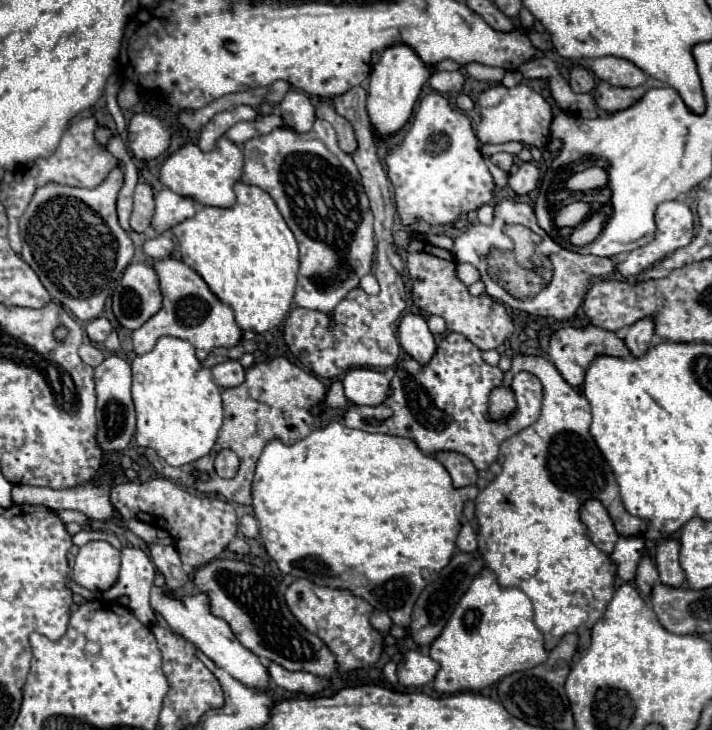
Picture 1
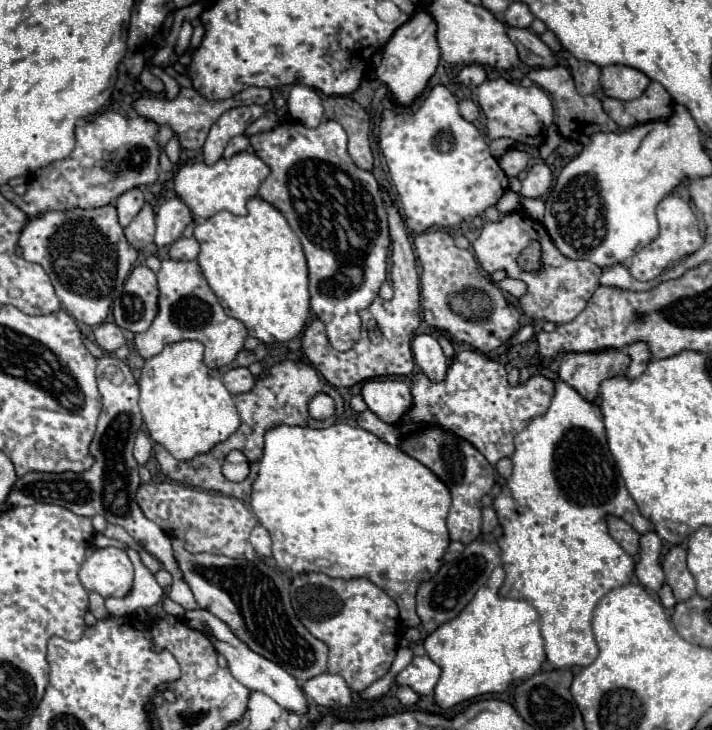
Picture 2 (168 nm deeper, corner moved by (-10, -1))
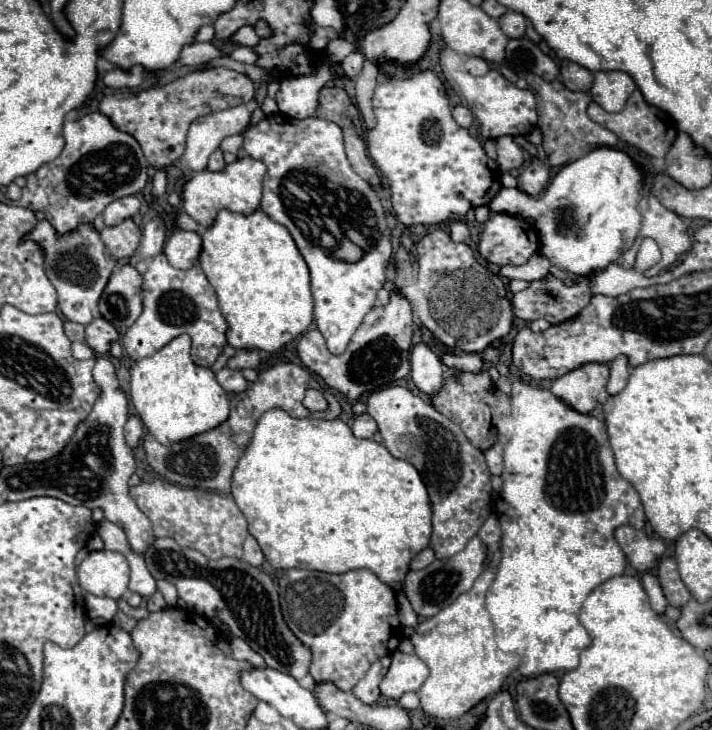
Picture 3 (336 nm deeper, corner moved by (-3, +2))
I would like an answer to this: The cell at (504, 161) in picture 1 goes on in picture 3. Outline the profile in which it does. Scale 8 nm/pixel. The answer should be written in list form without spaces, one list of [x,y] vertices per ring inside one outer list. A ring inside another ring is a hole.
[[[511,136],[497,138],[497,164],[501,170],[521,168],[523,164],[523,150]]]

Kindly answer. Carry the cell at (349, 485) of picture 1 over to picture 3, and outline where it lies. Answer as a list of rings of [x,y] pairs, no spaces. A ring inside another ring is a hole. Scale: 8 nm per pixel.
[[[273,408],[257,422],[253,438],[233,470],[231,496],[247,518],[249,534],[259,542],[271,568],[305,568],[329,574],[367,568],[397,592],[401,624],[413,628],[419,624],[403,594],[403,578],[409,572],[411,550],[419,552],[429,544],[431,506],[419,472],[409,462],[393,458],[383,444],[353,436],[351,428],[339,418],[293,418],[285,410]]]

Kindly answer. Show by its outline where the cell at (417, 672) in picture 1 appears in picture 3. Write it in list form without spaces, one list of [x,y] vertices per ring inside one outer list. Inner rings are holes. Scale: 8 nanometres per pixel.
[[[395,650],[391,654],[391,666],[379,684],[381,696],[399,700],[405,692],[419,692],[421,684],[427,680],[429,668],[415,654],[403,654]]]

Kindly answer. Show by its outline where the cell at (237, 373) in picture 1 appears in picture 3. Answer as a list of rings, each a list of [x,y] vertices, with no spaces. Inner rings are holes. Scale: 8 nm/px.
[[[221,368],[217,372],[217,382],[221,384],[221,388],[229,394],[237,394],[243,392],[247,388],[247,380],[243,378],[241,370],[231,370],[231,368]]]

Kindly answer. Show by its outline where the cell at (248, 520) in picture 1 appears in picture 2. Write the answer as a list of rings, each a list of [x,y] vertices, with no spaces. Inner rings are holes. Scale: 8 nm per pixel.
[[[256,525],[250,533],[250,543],[252,547],[256,549],[256,553],[260,557],[270,557],[270,551],[272,551],[272,543],[270,543],[270,535],[268,535],[268,529],[264,529],[262,525]]]

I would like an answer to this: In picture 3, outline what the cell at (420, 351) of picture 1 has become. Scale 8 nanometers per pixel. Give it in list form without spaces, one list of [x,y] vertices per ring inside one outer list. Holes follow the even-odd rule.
[[[415,344],[411,350],[411,380],[427,396],[443,388],[443,364],[425,344]]]

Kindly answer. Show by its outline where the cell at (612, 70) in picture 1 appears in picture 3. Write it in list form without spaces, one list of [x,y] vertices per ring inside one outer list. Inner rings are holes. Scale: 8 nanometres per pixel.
[[[597,72],[591,98],[607,112],[621,112],[635,88],[633,78],[625,72]]]

